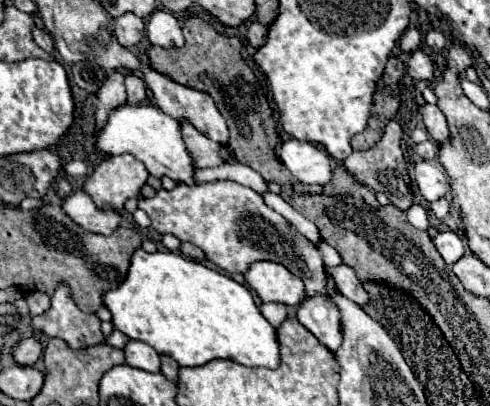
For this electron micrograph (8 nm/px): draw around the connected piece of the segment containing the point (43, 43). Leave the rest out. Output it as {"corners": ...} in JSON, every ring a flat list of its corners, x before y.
{"corners":[[34,28,32,34,34,34,34,40,36,40,36,44,38,44,40,48,44,48,46,52,52,52,52,38,50,38,50,34,46,34,46,32,40,30,40,28]]}

